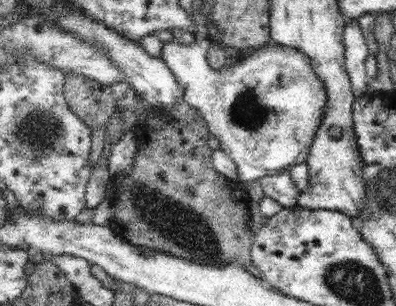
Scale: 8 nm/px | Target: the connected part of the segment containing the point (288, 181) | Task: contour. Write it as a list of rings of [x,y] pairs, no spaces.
[[[289,169],[263,176],[259,180],[265,196],[279,202],[282,208],[292,208],[299,205],[300,185],[296,185]]]

